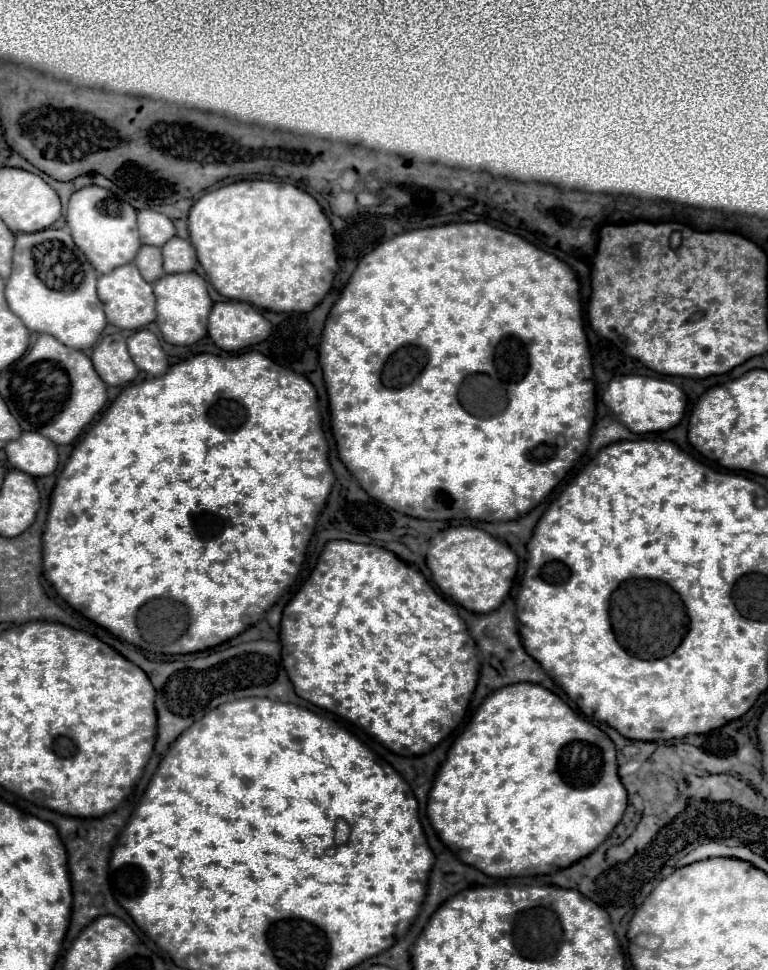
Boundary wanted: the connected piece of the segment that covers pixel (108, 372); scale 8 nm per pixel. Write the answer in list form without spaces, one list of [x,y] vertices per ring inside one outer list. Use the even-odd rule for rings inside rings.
[[[120,333],[106,335],[96,345],[92,363],[106,385],[124,385],[138,375],[138,369],[126,349],[126,339]]]

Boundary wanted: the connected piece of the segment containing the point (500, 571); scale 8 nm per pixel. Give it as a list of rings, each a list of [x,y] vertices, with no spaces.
[[[460,525],[444,529],[430,539],[426,565],[444,595],[472,613],[490,613],[500,607],[512,587],[518,557],[506,541],[496,539],[478,527]]]

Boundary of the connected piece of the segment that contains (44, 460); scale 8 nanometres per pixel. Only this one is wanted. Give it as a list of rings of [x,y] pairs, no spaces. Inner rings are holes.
[[[36,431],[22,433],[18,439],[10,441],[4,451],[8,463],[32,477],[52,475],[58,467],[56,445]]]

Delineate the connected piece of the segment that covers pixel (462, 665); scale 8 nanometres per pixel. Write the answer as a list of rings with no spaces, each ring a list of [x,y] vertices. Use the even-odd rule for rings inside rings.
[[[328,541],[322,555],[318,557],[318,563],[304,583],[304,587],[296,593],[296,597],[286,605],[284,615],[281,620],[280,630],[281,661],[282,666],[288,671],[288,677],[298,693],[298,697],[308,699],[310,703],[328,709],[336,713],[338,717],[344,717],[376,737],[384,747],[398,755],[424,755],[428,753],[434,745],[438,745],[444,737],[448,737],[458,723],[462,721],[467,710],[470,699],[476,689],[479,679],[478,651],[476,643],[468,633],[466,623],[460,619],[456,607],[452,607],[444,597],[440,597],[426,577],[412,565],[404,563],[398,559],[392,551],[376,547],[376,545],[362,545],[362,543],[352,543],[352,541]]]

